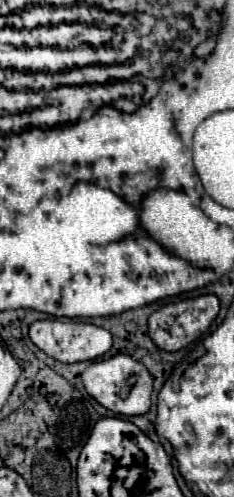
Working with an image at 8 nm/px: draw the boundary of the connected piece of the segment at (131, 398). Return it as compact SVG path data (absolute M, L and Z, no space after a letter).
M117 354L107 360L95 360L91 362L85 372L81 374L85 390L107 410L121 414L121 416L139 416L145 414L151 406L151 390L153 390L153 378L147 372L147 368L133 360L127 354Z

